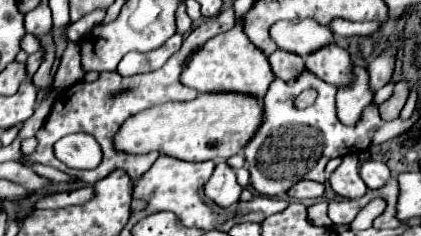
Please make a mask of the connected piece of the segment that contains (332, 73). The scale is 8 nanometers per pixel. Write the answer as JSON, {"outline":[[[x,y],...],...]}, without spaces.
{"outline":[[[336,43],[326,45],[326,49],[318,49],[318,53],[310,53],[310,57],[304,59],[306,69],[312,71],[316,77],[330,85],[346,85],[350,83],[350,55],[340,49]]]}

